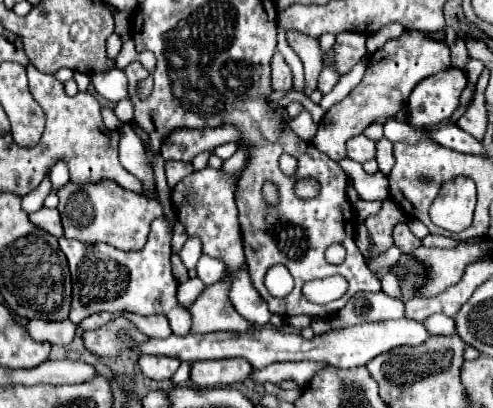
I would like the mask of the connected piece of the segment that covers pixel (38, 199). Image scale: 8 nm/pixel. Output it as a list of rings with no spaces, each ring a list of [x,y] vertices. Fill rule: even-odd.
[[[50,172],[46,174],[46,178],[48,178],[48,182],[42,182],[36,190],[32,190],[30,193],[22,197],[22,209],[25,212],[28,212],[28,214],[32,214],[32,212],[36,212],[42,208],[46,196],[52,192],[52,186],[50,186]],[[26,202],[30,204],[28,208],[26,208]]]

